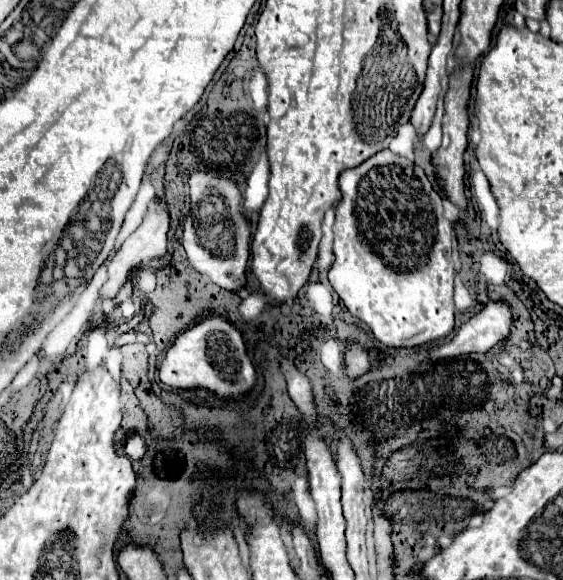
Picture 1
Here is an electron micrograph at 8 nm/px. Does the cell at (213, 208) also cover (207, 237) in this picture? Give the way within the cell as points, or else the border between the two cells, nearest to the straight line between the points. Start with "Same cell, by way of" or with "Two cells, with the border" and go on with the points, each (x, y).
Same cell, by way of (204, 221)

